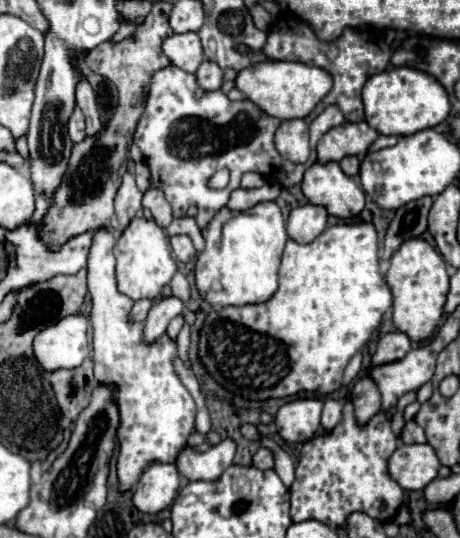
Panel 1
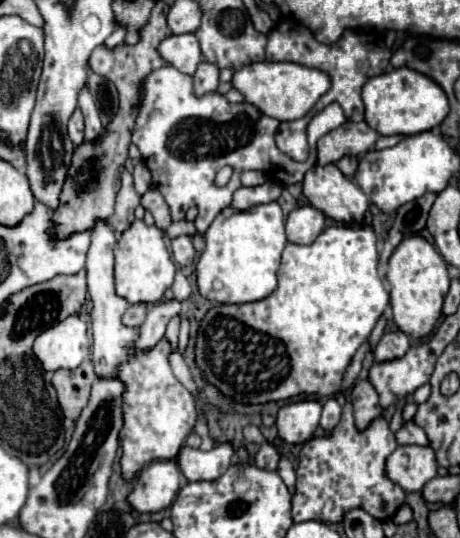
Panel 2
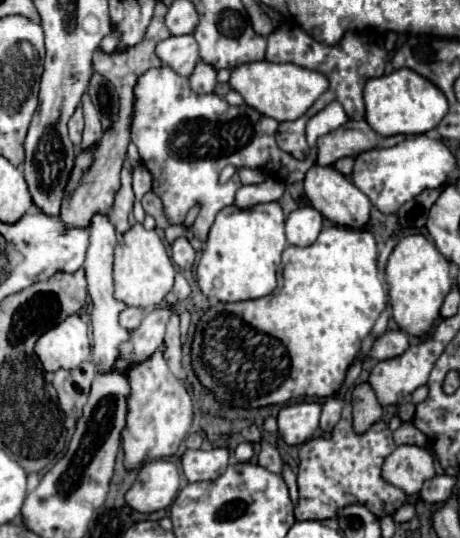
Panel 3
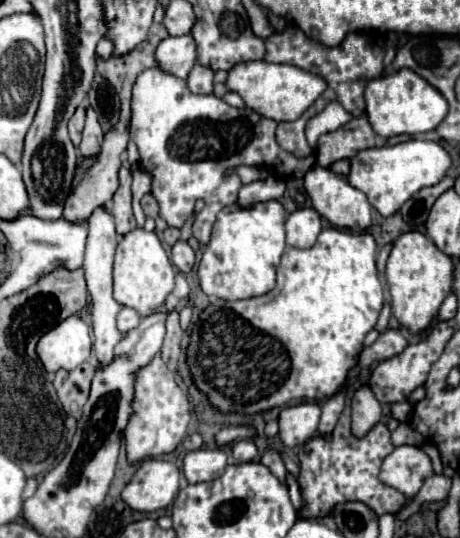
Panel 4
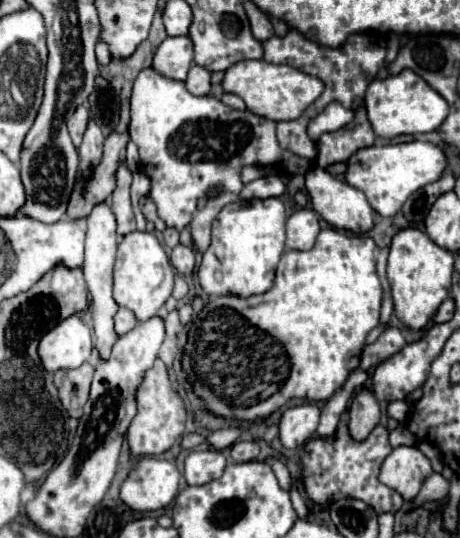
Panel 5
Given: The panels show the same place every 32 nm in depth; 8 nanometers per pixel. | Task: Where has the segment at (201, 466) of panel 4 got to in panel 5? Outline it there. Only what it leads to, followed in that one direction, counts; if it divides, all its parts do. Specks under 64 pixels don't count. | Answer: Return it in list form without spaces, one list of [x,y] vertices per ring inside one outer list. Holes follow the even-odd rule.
[[[196,450],[186,456],[184,478],[190,486],[208,484],[222,476],[226,458],[220,450]]]

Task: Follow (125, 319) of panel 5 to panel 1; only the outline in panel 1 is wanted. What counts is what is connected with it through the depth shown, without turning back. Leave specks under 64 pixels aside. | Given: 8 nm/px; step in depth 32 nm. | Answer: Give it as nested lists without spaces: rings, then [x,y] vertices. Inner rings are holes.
[[[138,300],[136,304],[134,304],[134,308],[132,308],[132,312],[130,312],[130,318],[132,320],[136,320],[136,322],[142,322],[142,320],[146,320],[146,316],[148,316],[148,310],[152,308],[152,300]]]

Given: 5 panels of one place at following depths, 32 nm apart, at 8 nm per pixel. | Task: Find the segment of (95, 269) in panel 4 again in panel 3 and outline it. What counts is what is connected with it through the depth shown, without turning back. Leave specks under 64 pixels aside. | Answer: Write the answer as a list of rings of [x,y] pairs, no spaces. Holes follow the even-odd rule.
[[[94,216],[90,224],[90,246],[86,252],[86,280],[88,280],[88,294],[92,298],[92,332],[94,332],[94,344],[92,344],[92,358],[98,372],[108,372],[112,364],[120,358],[120,344],[132,336],[130,330],[122,328],[118,322],[120,312],[126,308],[122,300],[114,298],[114,284],[112,284],[112,262],[114,262],[114,246],[116,246],[116,232],[114,226],[106,216]]]

